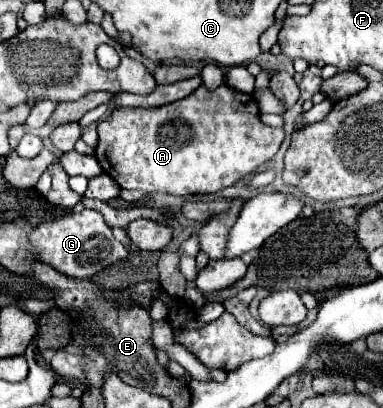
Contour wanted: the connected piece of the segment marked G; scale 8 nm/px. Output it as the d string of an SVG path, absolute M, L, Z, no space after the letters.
M84 209L82 213L72 213L50 223L42 223L32 231L30 241L40 251L42 263L52 265L56 271L78 279L88 279L116 259L128 255L126 247L114 239L112 229L106 225L102 213L94 209Z

